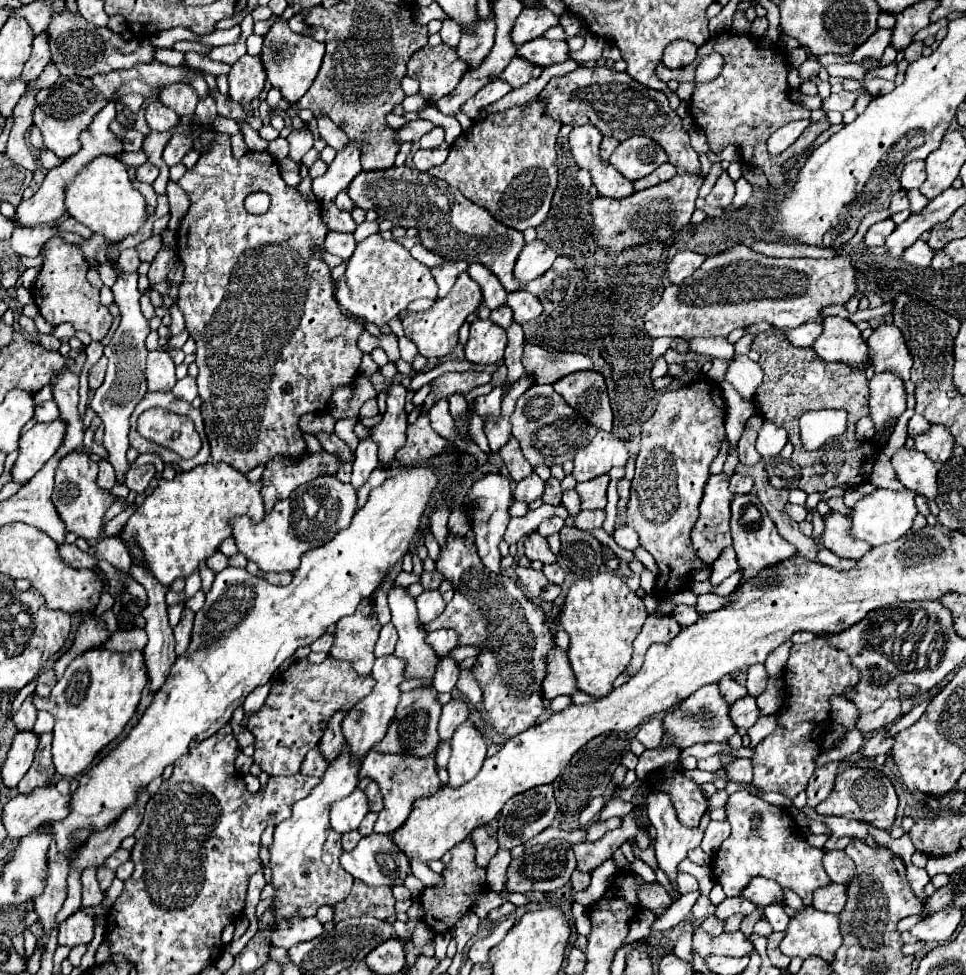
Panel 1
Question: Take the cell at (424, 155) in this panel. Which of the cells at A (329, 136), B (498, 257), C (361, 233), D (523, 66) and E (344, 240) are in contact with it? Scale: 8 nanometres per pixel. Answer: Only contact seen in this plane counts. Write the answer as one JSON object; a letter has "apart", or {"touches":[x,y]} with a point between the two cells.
{"A":"apart","B":{"touches":[420,170]},"C":"apart","D":"apart","E":"apart"}

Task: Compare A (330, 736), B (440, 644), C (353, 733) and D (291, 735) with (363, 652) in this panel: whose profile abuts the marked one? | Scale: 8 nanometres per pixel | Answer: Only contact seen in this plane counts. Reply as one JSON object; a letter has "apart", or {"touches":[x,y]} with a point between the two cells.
{"A":"apart","B":"apart","C":{"touches":[372,666]},"D":{"touches":[350,665]}}

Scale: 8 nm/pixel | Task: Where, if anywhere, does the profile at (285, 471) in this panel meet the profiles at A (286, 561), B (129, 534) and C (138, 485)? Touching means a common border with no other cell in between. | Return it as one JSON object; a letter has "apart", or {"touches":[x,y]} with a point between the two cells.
{"A":{"touches":[295,488]},"B":{"touches":[261,497]},"C":"apart"}

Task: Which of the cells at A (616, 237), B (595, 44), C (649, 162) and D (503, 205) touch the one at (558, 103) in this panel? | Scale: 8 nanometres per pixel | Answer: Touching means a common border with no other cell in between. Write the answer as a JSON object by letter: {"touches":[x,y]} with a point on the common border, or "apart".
{"A":{"touches":[688,172]},"B":{"touches":[591,63]},"C":{"touches":[652,139]},"D":{"touches":[546,114]}}

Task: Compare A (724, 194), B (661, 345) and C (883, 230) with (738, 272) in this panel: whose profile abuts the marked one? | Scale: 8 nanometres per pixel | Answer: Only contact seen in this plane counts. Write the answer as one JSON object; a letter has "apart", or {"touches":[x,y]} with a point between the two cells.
{"A":"apart","B":{"touches":[664,336]},"C":{"touches":[873,224]}}

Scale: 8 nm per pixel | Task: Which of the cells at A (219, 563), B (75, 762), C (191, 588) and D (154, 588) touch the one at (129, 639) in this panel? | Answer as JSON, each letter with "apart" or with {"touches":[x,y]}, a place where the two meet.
{"A":"apart","B":{"touches":[118,651]},"C":"apart","D":{"touches":[147,638]}}

